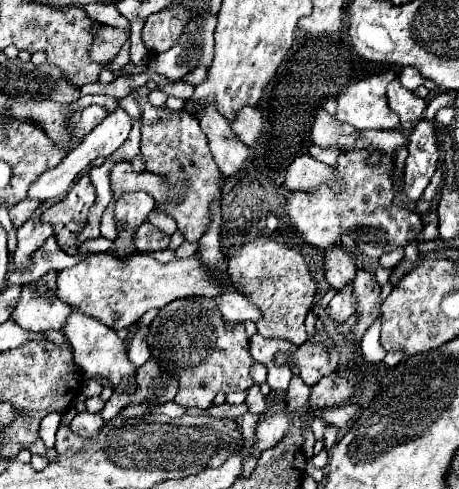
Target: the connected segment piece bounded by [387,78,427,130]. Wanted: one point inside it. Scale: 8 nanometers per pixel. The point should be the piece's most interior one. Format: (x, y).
(403, 102)

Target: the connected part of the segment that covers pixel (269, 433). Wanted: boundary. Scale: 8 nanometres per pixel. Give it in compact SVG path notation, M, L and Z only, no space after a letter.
M279 410L275 414L263 414L261 420L257 422L255 434L257 434L257 444L253 446L253 454L261 454L263 450L275 446L275 442L279 442L279 438L283 438L283 434L287 434L287 430L291 428L291 420L285 414L285 410Z

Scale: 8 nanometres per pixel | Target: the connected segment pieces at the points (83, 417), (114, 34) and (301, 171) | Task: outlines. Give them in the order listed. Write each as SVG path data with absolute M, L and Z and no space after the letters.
M79 412L71 422L71 430L75 434L87 436L87 438L93 438L95 434L99 434L101 428L103 428L103 418L99 414L91 414L91 412Z
M101 24L97 28L93 44L91 44L91 60L107 68L115 60L115 56L119 54L121 46L127 40L129 40L129 30Z
M303 154L289 164L283 182L289 190L313 190L319 182L335 182L335 170Z

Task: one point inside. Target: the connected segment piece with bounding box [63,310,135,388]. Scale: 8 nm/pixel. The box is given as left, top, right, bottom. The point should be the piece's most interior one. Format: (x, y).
(99, 352)

